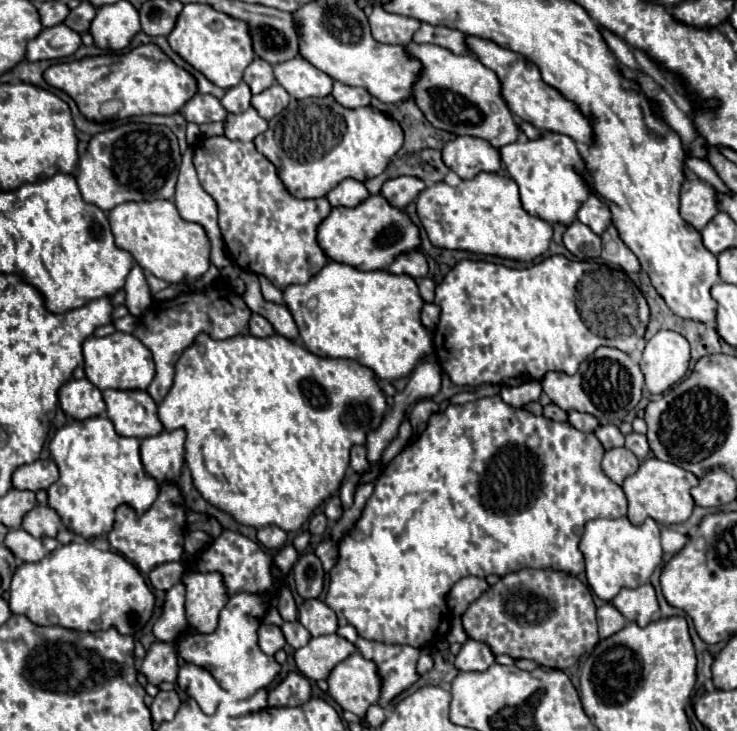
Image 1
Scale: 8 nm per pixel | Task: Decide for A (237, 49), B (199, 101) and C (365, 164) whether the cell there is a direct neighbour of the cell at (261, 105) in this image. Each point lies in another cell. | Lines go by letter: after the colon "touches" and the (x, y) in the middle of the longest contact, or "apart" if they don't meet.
A: apart
B: apart
C: touches (281, 111)

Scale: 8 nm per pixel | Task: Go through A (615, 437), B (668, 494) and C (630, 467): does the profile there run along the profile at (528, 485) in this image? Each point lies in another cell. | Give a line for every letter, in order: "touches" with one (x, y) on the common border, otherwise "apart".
A: touches (599, 442)
B: touches (626, 499)
C: touches (605, 473)

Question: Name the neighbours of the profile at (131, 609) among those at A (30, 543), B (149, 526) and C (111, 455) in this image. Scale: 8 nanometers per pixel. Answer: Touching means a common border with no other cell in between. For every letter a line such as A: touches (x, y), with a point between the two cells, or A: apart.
A: touches (39, 559)
B: touches (131, 562)
C: touches (85, 539)

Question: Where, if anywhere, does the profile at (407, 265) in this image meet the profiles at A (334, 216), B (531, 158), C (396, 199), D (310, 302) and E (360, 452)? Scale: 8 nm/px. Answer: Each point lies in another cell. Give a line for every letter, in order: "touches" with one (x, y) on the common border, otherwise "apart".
A: touches (398, 256)
B: apart
C: apart
D: touches (402, 274)
E: apart

